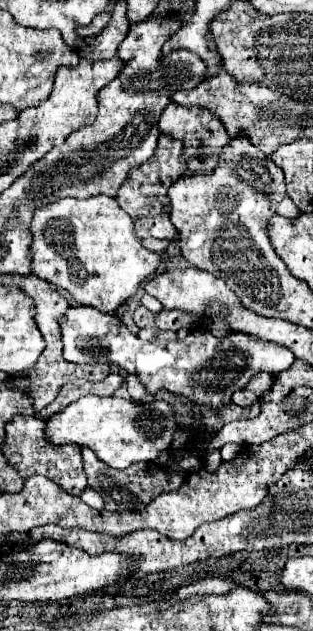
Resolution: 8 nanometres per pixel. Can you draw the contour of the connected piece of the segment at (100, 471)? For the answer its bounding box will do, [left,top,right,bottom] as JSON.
[81,448,183,512]

